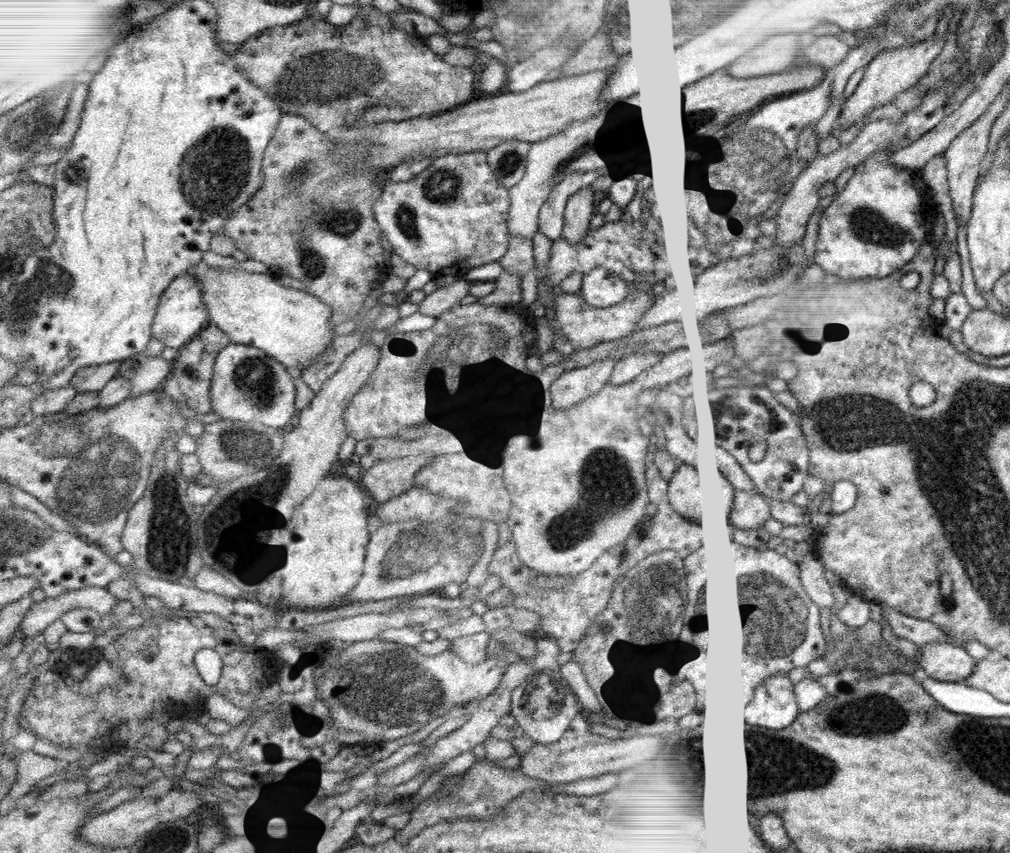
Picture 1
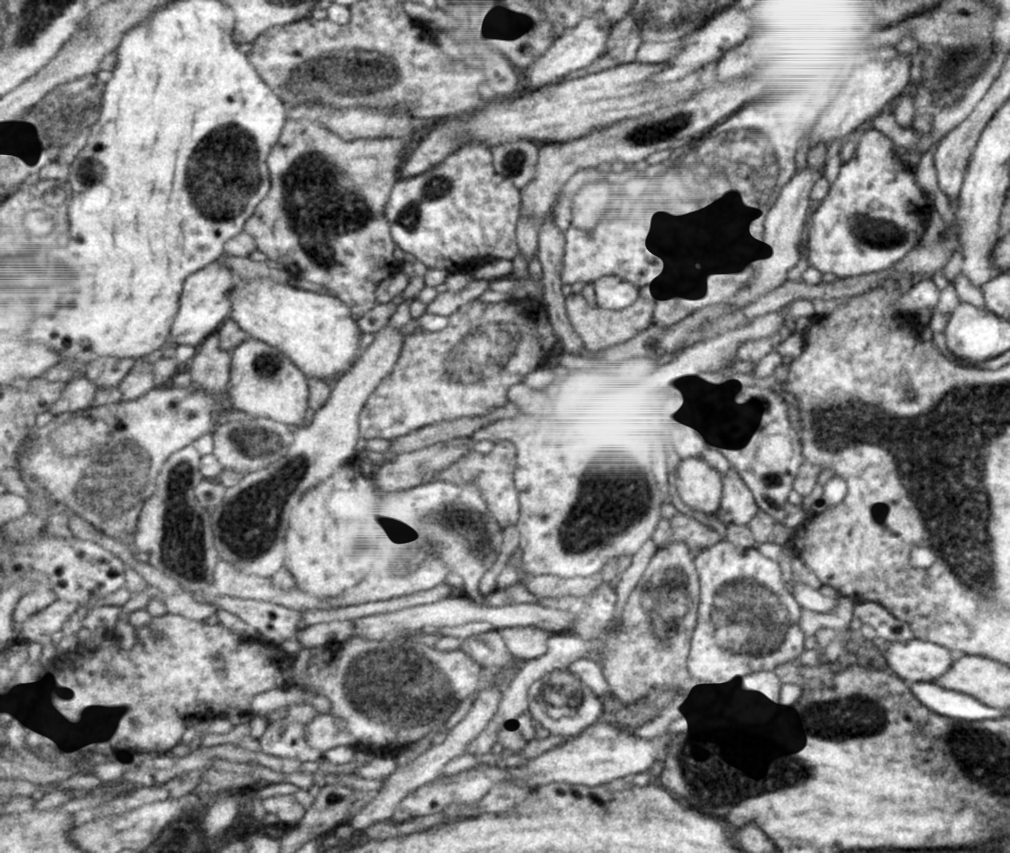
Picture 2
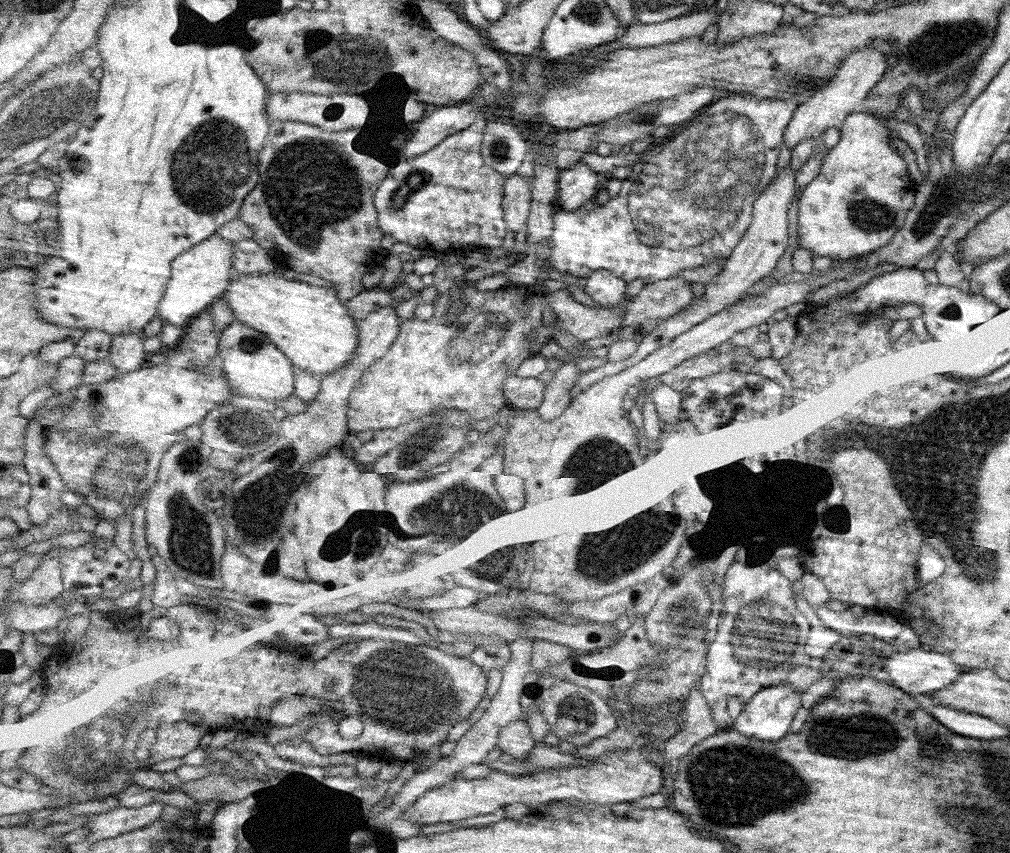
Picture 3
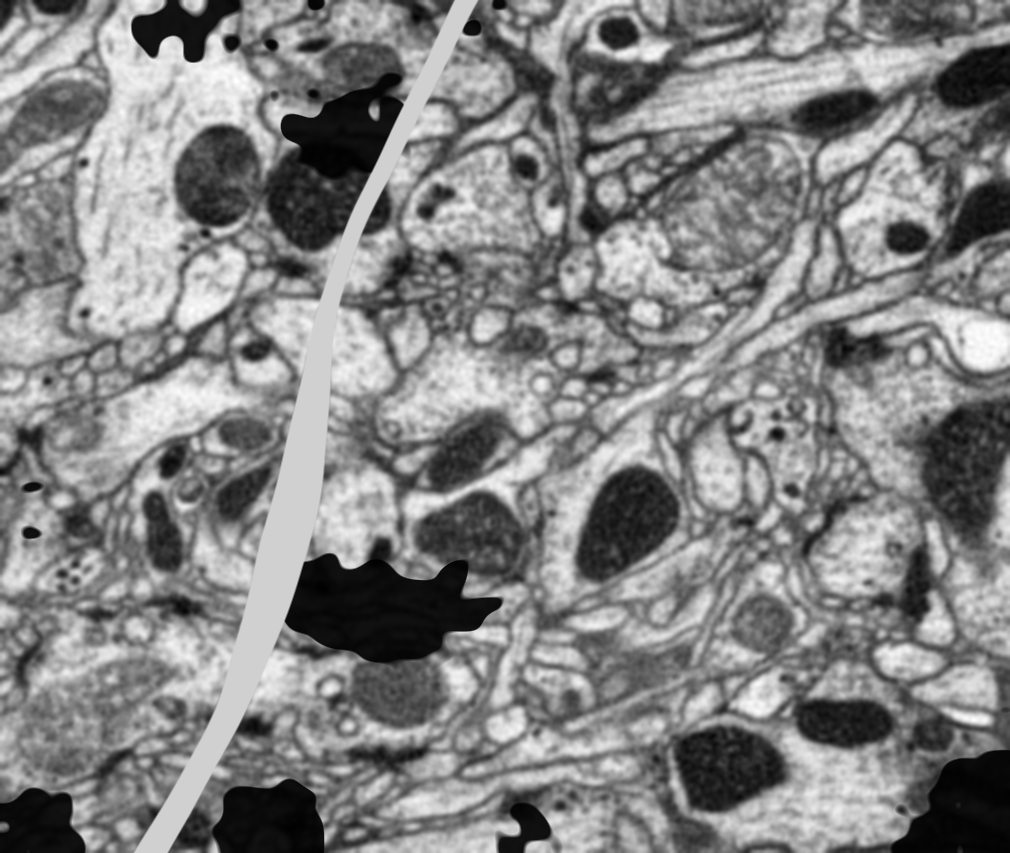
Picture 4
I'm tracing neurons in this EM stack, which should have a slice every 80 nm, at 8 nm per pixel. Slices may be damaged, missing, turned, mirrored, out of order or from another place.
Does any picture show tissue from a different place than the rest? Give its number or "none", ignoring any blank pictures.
none

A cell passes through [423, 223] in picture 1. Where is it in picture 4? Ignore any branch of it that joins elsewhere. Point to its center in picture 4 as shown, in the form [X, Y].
[473, 203]

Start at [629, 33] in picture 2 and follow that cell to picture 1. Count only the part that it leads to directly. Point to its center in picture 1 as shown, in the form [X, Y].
[596, 54]

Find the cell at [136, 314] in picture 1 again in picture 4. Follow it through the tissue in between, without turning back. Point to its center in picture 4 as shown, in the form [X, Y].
[180, 161]

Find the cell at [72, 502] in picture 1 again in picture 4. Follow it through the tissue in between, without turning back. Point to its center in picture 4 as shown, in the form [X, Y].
[96, 449]

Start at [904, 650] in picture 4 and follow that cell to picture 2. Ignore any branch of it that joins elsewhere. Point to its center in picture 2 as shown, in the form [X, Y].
[913, 660]

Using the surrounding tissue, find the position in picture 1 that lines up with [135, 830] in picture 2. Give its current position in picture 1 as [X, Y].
[125, 831]

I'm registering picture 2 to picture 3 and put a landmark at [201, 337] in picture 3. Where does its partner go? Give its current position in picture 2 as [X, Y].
[216, 353]

